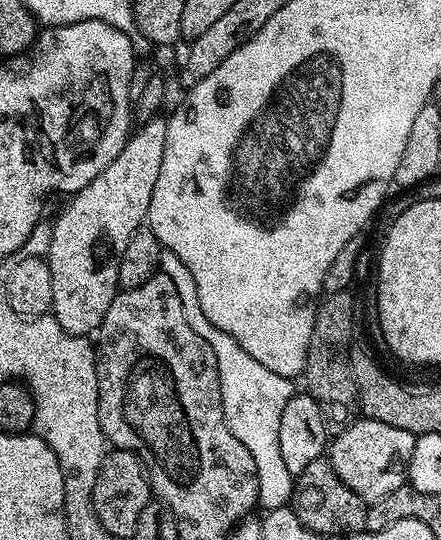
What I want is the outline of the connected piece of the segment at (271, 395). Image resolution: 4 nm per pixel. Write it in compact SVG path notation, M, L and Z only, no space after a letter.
M163 249L158 262L161 274L172 277L172 285L176 285L176 293L180 293L180 305L184 305L184 317L188 325L216 353L218 372L220 373L220 393L222 394L222 412L226 418L228 429L252 453L252 461L256 461L256 477L258 478L258 507L263 512L287 506L294 498L295 475L288 473L284 465L284 457L280 457L280 413L284 405L296 394L296 387L291 380L280 377L280 373L272 373L272 369L264 369L260 361L248 357L228 333L216 329L208 317L204 317L204 309L200 309L200 297L196 297L196 281L192 281L192 273L188 273L188 265L176 257L176 253Z

